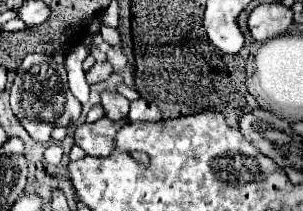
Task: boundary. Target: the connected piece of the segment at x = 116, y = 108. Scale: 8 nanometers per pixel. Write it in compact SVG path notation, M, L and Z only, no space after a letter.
M104 91L100 97L102 97L100 105L104 107L104 113L108 119L112 119L112 121L126 119L128 109L130 109L130 101L126 97L122 97L116 91Z

